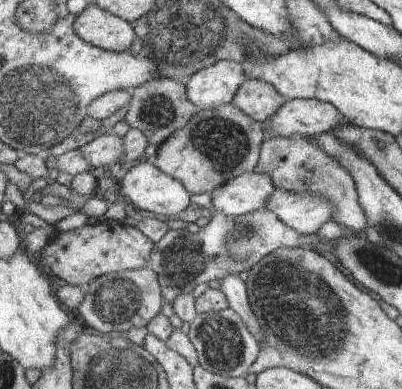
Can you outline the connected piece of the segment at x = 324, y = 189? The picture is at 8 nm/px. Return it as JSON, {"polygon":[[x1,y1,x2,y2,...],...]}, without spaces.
{"polygon":[[268,136,262,143,258,167,253,172,270,175,277,189,288,189,297,193,303,193,305,189,309,193,328,197,334,203,332,221,349,234,361,234,369,224,365,211,358,202,353,175,336,157,332,157,330,153,322,150,314,138]]}

